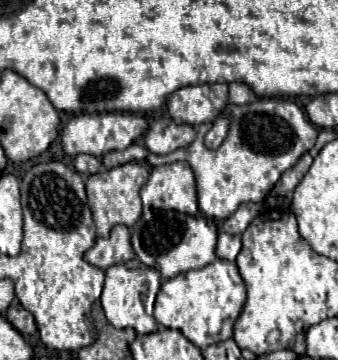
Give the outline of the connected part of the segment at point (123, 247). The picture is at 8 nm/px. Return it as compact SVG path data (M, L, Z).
M124 224L112 228L108 238L98 238L96 244L84 254L84 260L106 270L114 264L122 264L132 260L136 254L130 244L130 232Z

